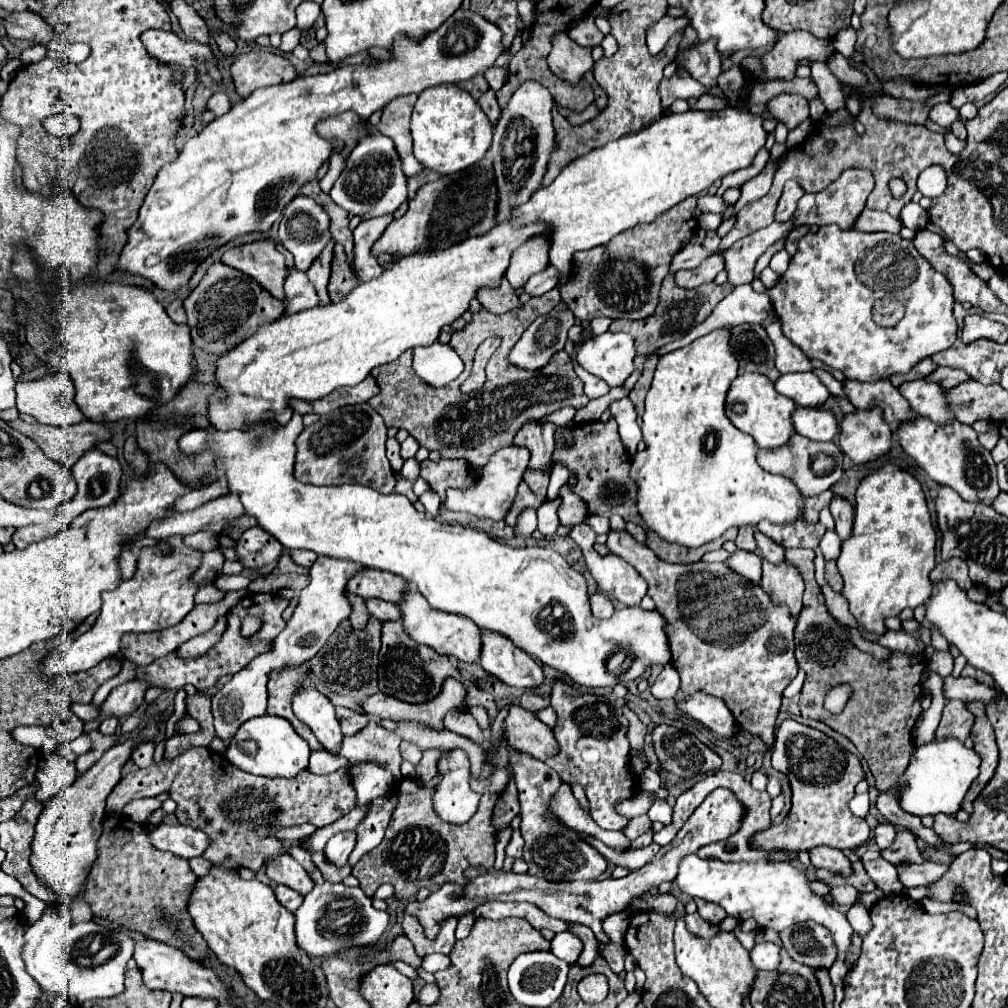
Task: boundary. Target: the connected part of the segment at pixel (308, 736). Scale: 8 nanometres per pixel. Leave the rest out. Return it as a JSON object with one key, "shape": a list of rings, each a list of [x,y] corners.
{"shape":[[[305,665],[287,667],[269,673],[269,715],[287,719],[295,727],[295,731],[309,743],[311,749],[321,749],[321,743],[313,737],[311,729],[305,723],[301,723],[291,709],[285,709],[285,697],[293,697],[295,691],[305,685],[307,675],[309,675],[309,667]]]}

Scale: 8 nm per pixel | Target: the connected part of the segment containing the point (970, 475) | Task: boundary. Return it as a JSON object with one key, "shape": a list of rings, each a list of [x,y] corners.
{"shape":[[[917,417],[915,421],[901,423],[897,433],[905,453],[911,455],[935,483],[951,487],[965,501],[975,501],[975,503],[987,501],[991,505],[993,497],[1001,493],[997,485],[995,461],[991,459],[991,453],[981,447],[977,433],[971,429],[971,425],[959,421],[953,421],[949,425],[937,425],[925,417]]]}

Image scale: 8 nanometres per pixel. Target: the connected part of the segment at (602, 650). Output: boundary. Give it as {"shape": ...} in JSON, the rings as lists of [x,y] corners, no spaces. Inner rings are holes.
{"shape":[[[293,413],[293,419],[285,427],[259,425],[253,431],[215,431],[213,427],[203,427],[185,433],[179,439],[179,447],[183,453],[199,453],[209,449],[219,457],[219,461],[227,469],[229,489],[231,493],[239,493],[241,503],[247,515],[259,521],[267,533],[271,533],[283,547],[287,549],[309,549],[317,555],[325,555],[331,559],[345,559],[361,563],[369,569],[391,571],[409,581],[409,585],[427,597],[427,601],[441,611],[457,613],[481,629],[501,633],[511,639],[515,647],[529,653],[543,665],[557,669],[561,675],[569,677],[573,683],[581,687],[615,687],[617,683],[625,683],[629,679],[637,679],[643,675],[647,665],[659,663],[667,665],[671,661],[669,639],[665,633],[665,619],[659,611],[643,611],[641,607],[625,607],[615,611],[611,619],[597,619],[589,607],[589,593],[585,577],[575,571],[557,551],[547,547],[509,547],[495,539],[491,539],[485,531],[477,531],[463,525],[447,525],[433,519],[427,513],[419,513],[405,495],[391,493],[381,495],[363,485],[341,485],[341,487],[315,487],[297,483],[293,477],[295,463],[295,439],[303,431],[303,417]],[[549,603],[561,603],[565,611],[573,619],[575,631],[565,635],[563,639],[553,639],[547,631],[539,627],[539,613]],[[617,649],[625,649],[633,657],[633,665],[621,677],[613,677],[609,681],[609,673],[605,673],[605,661]]]}

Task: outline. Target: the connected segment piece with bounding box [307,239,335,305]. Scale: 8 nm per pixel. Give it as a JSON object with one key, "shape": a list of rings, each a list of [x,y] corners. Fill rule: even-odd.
{"shape":[[[331,239],[325,245],[325,249],[321,251],[321,255],[307,269],[307,277],[315,285],[315,289],[319,293],[319,299],[321,299],[321,305],[331,303],[331,299],[327,295],[327,281],[329,281],[329,263],[331,263],[331,257],[333,257],[333,247],[335,247],[335,241]]]}

